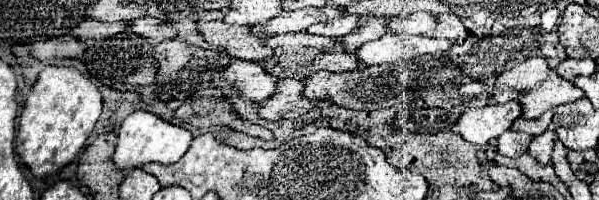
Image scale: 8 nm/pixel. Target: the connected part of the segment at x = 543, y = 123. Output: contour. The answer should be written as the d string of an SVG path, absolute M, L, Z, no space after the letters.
M546 111L546 113L540 115L538 119L524 119L524 117L518 117L518 119L512 123L512 129L536 137L536 135L544 133L544 131L550 127L550 123L552 123L552 111Z

